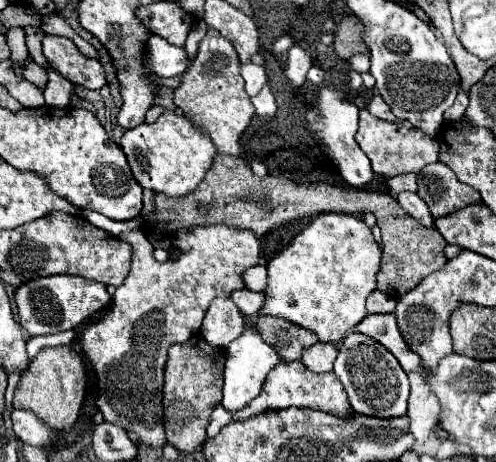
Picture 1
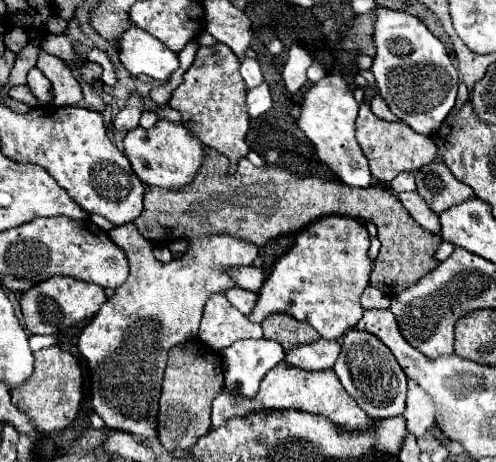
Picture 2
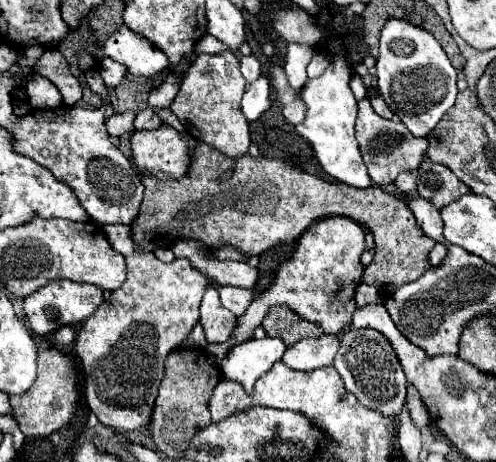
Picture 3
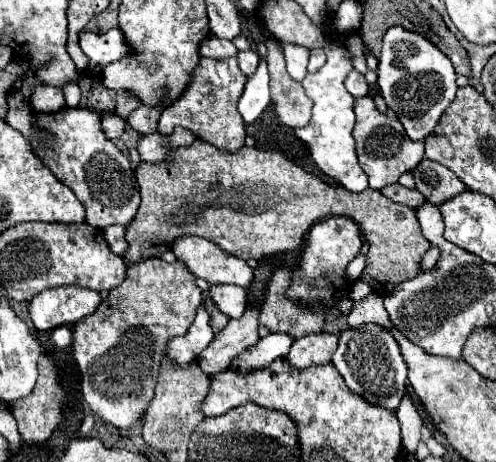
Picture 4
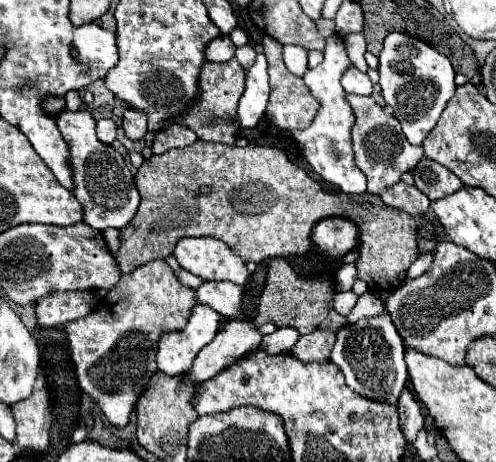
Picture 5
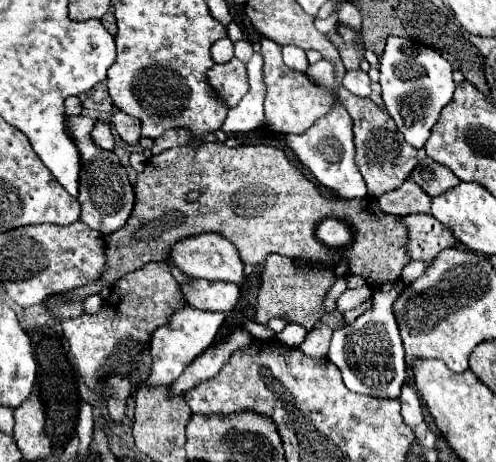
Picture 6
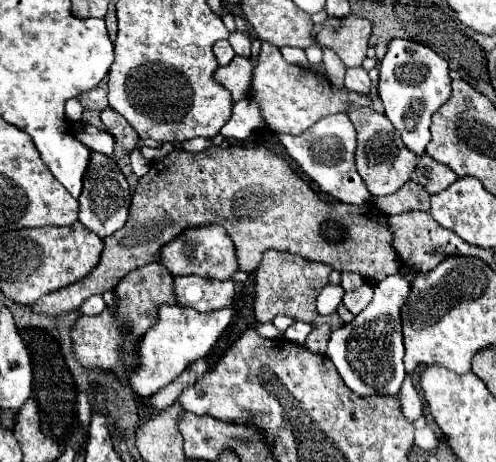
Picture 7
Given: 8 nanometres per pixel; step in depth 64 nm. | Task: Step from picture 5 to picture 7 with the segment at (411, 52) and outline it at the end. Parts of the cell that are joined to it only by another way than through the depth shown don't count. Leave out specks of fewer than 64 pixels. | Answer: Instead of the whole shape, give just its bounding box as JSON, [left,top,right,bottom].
[378,38,450,156]

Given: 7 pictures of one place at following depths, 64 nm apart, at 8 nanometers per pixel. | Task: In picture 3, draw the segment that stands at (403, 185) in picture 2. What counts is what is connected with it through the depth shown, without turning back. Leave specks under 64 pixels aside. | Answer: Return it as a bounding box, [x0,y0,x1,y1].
[394,172,416,194]

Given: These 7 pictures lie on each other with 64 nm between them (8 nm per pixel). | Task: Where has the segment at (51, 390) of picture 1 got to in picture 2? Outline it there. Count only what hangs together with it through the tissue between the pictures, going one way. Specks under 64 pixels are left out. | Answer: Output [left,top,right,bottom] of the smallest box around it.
[12,346,82,432]

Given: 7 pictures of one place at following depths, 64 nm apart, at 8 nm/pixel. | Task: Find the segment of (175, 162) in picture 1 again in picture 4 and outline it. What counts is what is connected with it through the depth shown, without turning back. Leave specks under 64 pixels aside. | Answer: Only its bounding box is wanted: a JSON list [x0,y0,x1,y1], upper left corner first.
[138,132,170,162]

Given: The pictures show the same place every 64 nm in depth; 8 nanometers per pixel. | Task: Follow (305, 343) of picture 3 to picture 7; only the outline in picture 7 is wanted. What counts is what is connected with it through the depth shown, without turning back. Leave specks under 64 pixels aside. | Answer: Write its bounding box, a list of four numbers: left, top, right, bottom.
[306,324,330,354]

